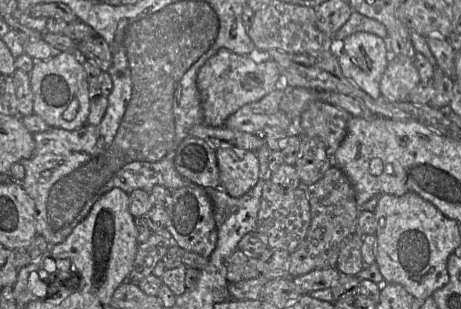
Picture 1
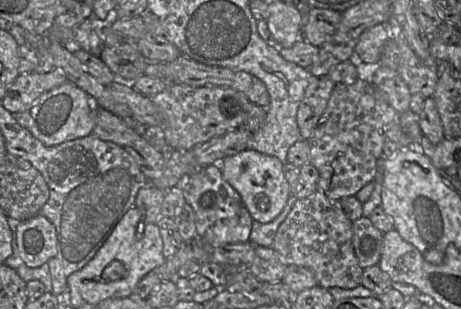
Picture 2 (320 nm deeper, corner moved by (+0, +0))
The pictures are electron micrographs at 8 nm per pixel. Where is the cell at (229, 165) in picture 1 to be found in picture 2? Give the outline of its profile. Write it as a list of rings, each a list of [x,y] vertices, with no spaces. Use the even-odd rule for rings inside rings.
[[[245,149],[234,156],[223,159],[218,167],[224,179],[240,194],[253,220],[269,223],[282,212],[292,194],[283,165],[275,156]]]

